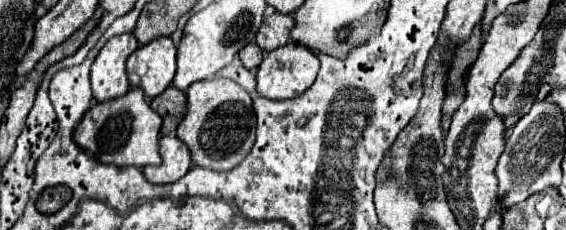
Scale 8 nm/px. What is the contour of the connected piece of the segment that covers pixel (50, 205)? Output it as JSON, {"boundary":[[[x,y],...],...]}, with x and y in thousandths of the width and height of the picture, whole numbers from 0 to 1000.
{"boundary":[[[99,804],[99,813],[78,822],[71,839],[64,900],[74,926],[95,926],[95,917],[106,917],[124,874],[124,857],[127,857],[127,839],[124,839],[124,822],[117,822],[117,804]]]}

